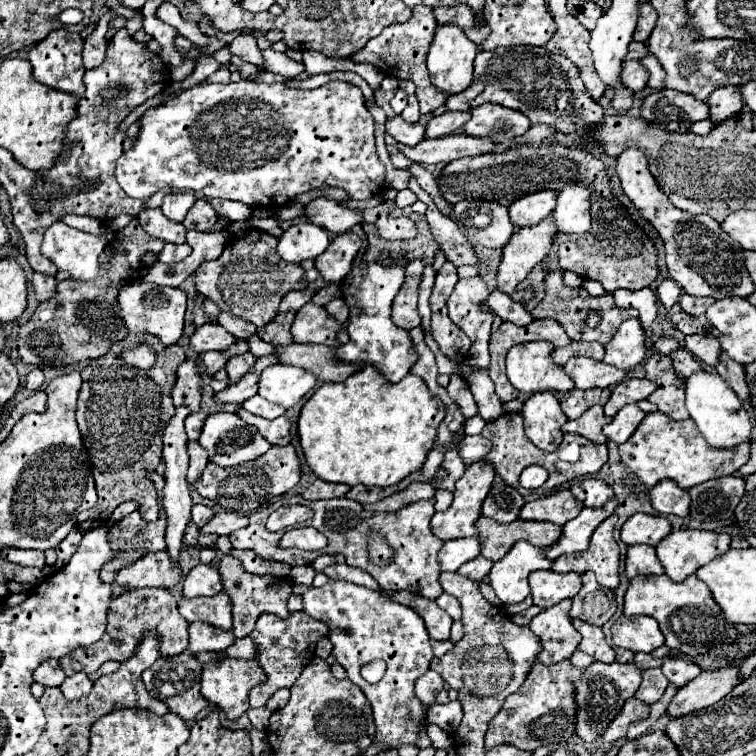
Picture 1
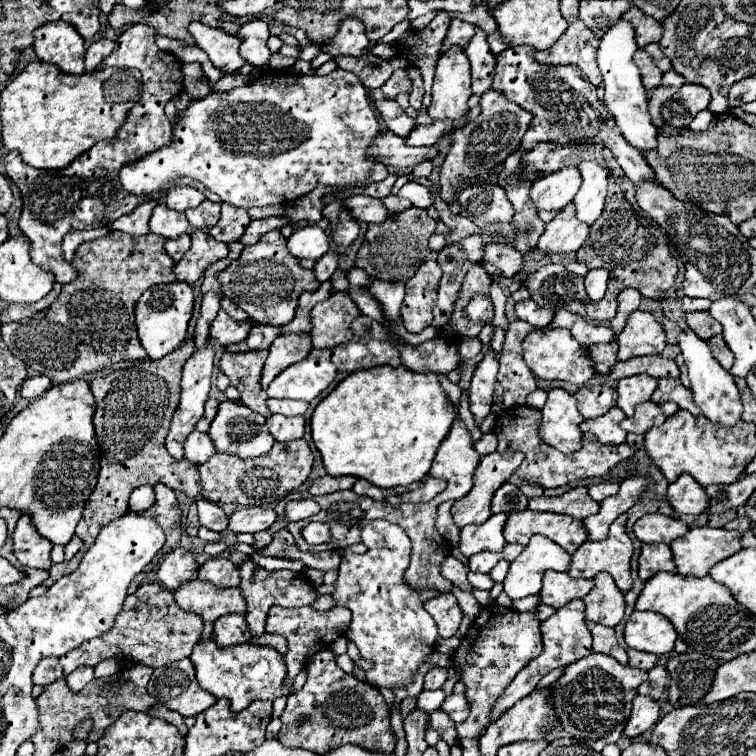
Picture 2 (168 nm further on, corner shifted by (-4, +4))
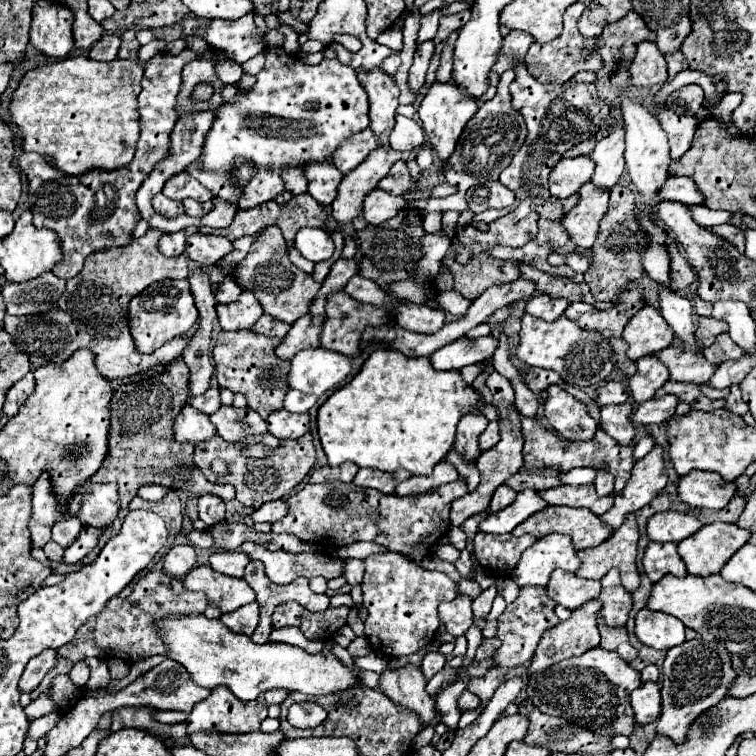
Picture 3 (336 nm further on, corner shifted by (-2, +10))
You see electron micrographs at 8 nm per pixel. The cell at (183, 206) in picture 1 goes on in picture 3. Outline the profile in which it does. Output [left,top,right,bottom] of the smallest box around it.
[162,172,214,202]

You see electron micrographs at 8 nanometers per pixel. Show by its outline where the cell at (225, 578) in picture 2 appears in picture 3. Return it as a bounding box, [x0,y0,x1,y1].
[208,552,250,578]

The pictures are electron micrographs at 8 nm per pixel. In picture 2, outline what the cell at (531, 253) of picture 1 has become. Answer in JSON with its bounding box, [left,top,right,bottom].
[536,204,588,254]

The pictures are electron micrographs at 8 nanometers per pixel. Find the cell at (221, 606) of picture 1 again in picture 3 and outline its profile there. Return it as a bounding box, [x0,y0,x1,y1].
[184,564,254,612]

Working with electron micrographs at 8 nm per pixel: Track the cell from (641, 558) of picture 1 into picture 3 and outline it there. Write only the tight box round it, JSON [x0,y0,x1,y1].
[642,542,688,582]

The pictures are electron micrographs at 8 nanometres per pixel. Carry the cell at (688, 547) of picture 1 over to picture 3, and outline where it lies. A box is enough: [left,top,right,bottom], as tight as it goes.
[678,522,750,576]

